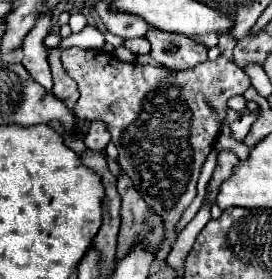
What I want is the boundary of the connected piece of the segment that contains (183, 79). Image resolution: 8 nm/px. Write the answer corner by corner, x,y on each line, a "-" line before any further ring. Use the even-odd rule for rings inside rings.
69,47
61,52
63,67
69,69
69,77
79,85
79,101
75,105
77,117
85,121
101,121
107,125
111,133
111,141
119,149
119,165
131,177
133,187
139,195
151,205
151,211
161,215
165,221
165,241
157,251
157,261
163,263
167,259
177,239
177,223
183,217
183,211
191,205
197,195
197,179
199,169
213,149
213,143
219,135
219,127
227,115
227,99
235,95
243,95
251,87
249,75
239,69
233,61
227,61
223,55
215,61
205,61
185,71
171,71
161,65
149,63
123,63
117,61
111,53
101,49
79,49
-
137,121
137,129
127,129

